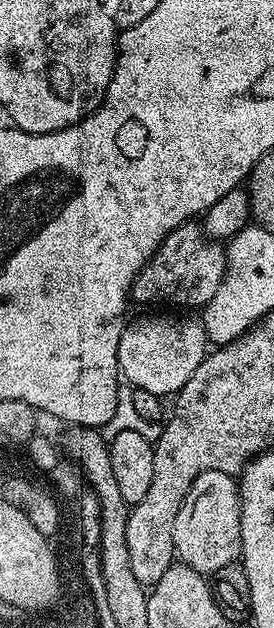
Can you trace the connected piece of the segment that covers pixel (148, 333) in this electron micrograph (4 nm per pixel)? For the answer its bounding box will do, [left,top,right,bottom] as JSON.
[116,315,208,398]

